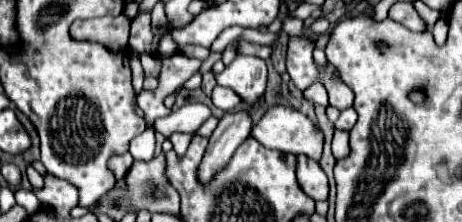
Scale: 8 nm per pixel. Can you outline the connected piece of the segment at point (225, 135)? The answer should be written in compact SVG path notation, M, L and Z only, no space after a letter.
M249 109L225 113L225 117L219 121L217 129L209 137L209 145L199 167L199 179L203 183L207 183L217 171L221 171L227 165L235 149L249 137L251 127L253 119Z

